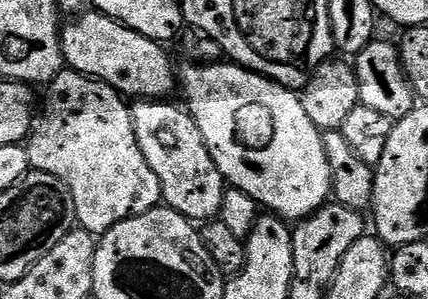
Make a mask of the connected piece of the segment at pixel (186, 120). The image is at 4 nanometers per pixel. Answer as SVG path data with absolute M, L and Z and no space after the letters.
M140 98L131 105L134 134L138 138L138 146L146 158L146 162L150 162L150 170L154 170L154 174L158 174L160 195L167 207L193 222L215 220L222 210L226 187L224 175L218 170L218 166L214 166L214 158L210 158L206 138L202 138L202 130L198 130L192 115L181 105L179 108L176 104L168 103L172 102L165 102L163 99L146 100Z

